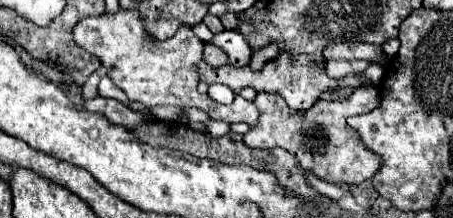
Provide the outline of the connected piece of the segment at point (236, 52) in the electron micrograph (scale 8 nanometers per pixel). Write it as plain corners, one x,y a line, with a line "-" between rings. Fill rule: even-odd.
225,30
221,34
217,34
211,44
219,46
227,58
229,58
229,64
231,66
247,66
249,64
249,58
251,58
251,50
249,50
249,44
247,40
235,32
235,30

